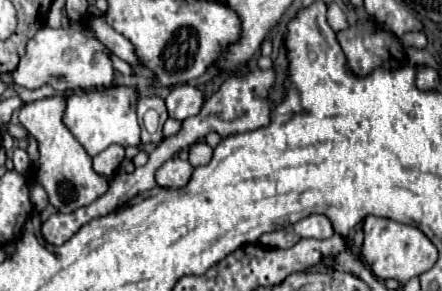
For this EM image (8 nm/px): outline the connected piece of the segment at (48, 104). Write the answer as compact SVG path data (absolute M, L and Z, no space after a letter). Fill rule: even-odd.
M49 97L35 103L25 103L19 111L19 121L41 145L41 177L39 177L39 161L35 169L37 169L37 181L43 185L43 189L49 195L49 203L55 205L57 211L61 213L71 213L83 205L89 205L99 195L103 195L109 189L111 177L103 177L101 185L93 183L93 177L97 177L97 173L91 169L91 163L87 163L87 153L83 149L77 149L79 141L63 125L61 121L63 111L65 111L65 99ZM87 175L89 175L89 185L87 185Z

